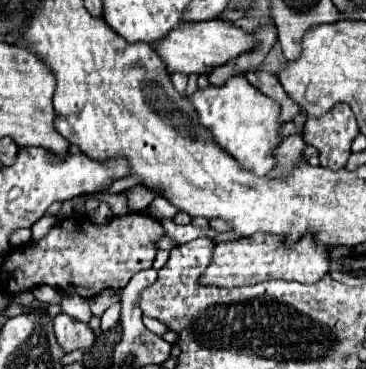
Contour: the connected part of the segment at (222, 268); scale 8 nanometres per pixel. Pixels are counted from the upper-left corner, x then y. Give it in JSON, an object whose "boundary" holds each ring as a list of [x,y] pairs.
{"boundary":[[[253,234],[249,238],[239,238],[231,242],[219,242],[213,248],[213,258],[209,268],[201,274],[199,284],[203,286],[219,286],[219,288],[235,288],[249,286],[265,280],[295,280],[301,284],[311,284],[323,278],[329,270],[327,264],[327,248],[313,242],[313,234],[305,234],[295,246],[285,248],[281,237],[271,234]]]}

